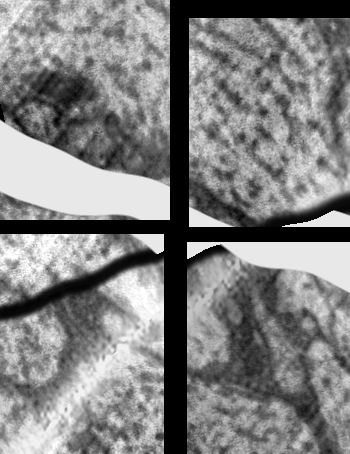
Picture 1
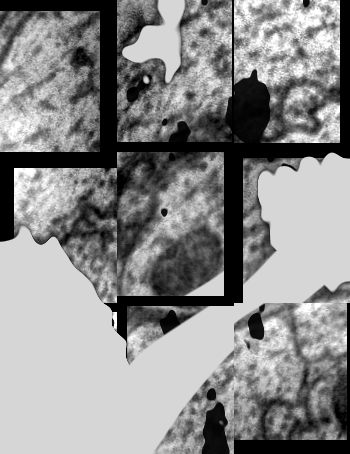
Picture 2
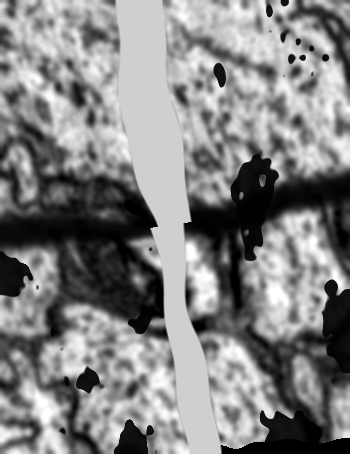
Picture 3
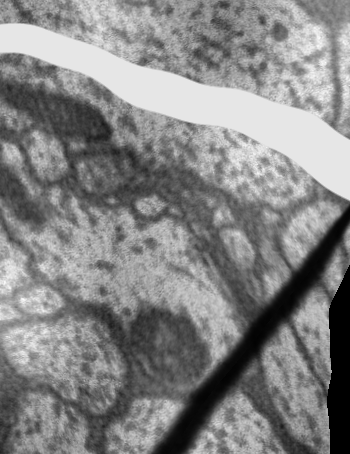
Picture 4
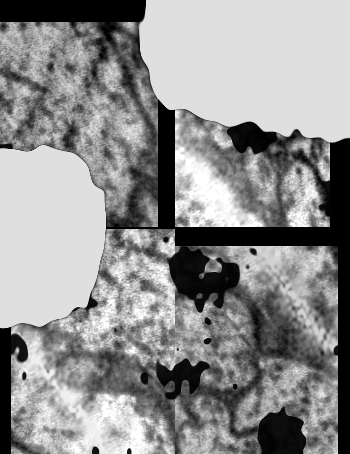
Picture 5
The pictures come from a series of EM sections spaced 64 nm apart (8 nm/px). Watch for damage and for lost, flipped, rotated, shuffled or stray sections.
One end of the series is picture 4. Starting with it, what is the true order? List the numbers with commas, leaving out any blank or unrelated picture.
4, 1, 5, 3, 2

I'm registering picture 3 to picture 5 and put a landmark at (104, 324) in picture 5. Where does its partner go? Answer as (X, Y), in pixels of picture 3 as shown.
(81, 138)

